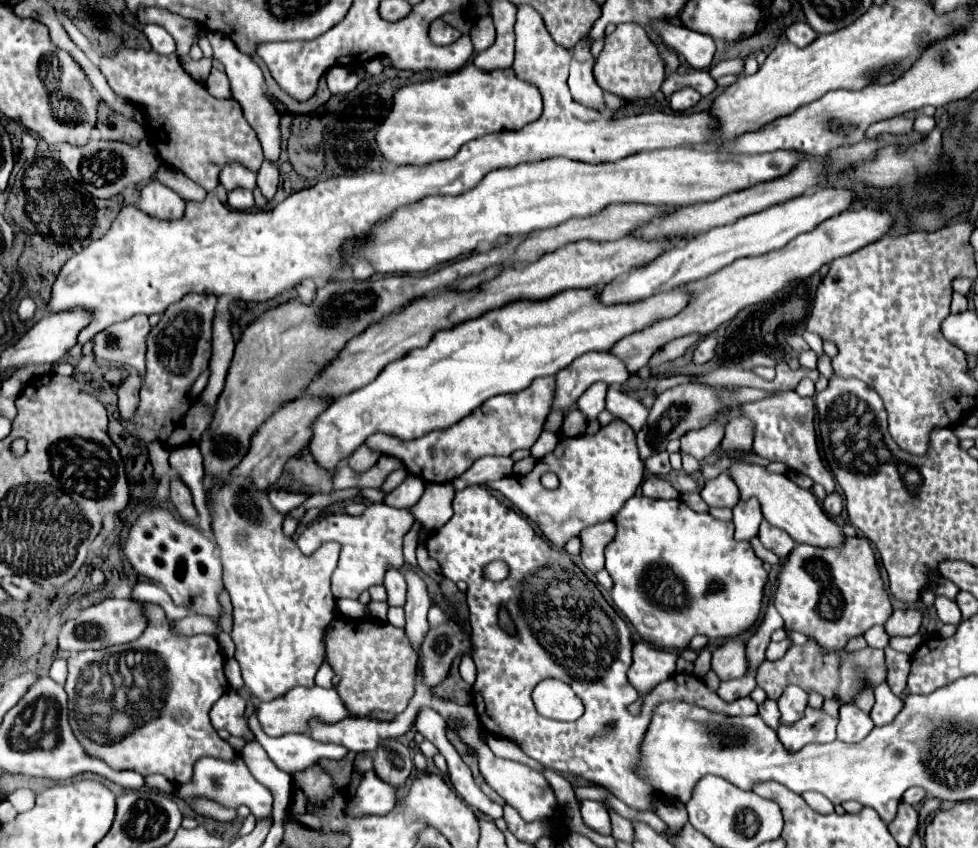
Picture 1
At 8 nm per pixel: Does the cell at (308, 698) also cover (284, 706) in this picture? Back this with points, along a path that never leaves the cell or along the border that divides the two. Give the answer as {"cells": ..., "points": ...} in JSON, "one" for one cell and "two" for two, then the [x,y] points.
{"cells":"one","points":[[296,705]]}

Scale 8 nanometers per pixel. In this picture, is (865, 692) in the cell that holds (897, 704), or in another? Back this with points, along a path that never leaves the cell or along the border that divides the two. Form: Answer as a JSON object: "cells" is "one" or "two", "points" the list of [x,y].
{"cells":"two","points":[[869,715],[875,703],[874,689]]}

